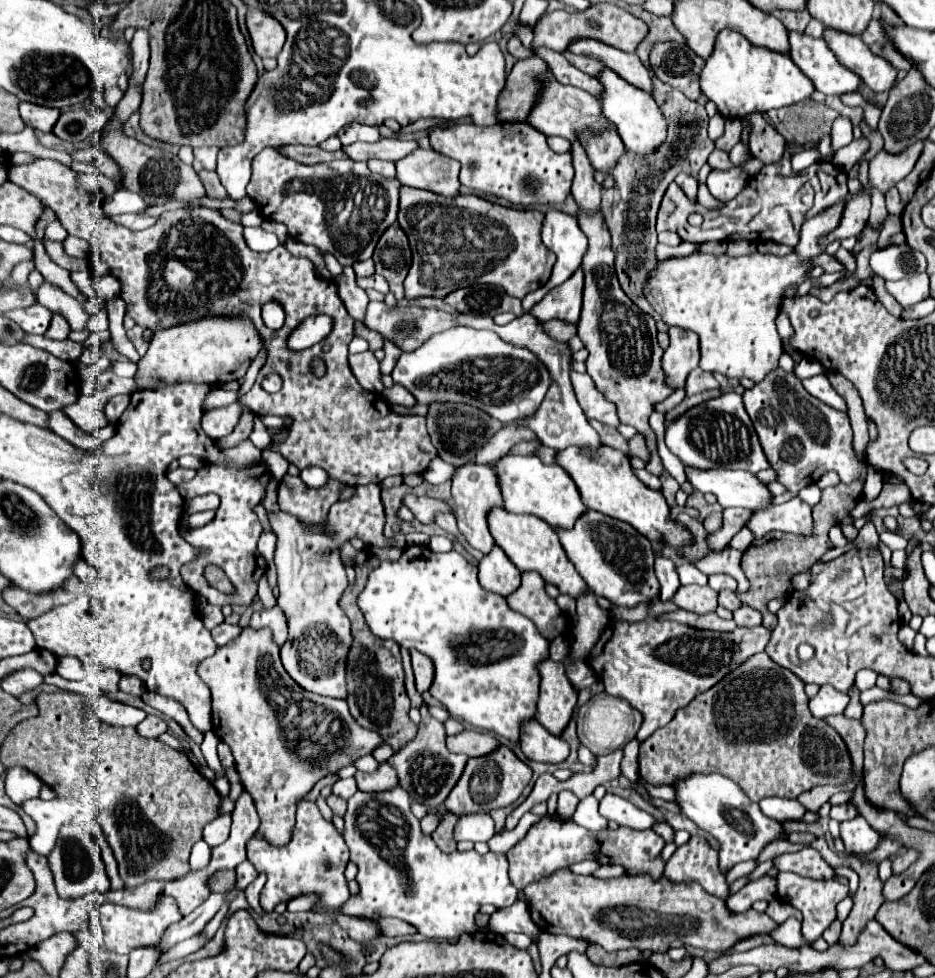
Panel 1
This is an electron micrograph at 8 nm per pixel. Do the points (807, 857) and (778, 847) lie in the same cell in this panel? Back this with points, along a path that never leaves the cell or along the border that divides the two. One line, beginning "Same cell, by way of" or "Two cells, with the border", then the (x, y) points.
Two cells, with the border (775, 858), (776, 856), (781, 856), (782, 854), (792, 854), (794, 852), (799, 852), (800, 850), (802, 850), (802, 848), (806, 847)

